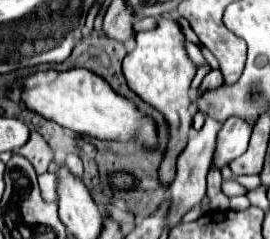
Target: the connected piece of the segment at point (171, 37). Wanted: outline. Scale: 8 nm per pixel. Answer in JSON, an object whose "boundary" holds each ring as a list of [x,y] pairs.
{"boundary":[[[162,16],[154,30],[138,32],[134,40],[136,40],[134,50],[128,52],[124,58],[124,76],[126,76],[128,88],[136,92],[136,96],[140,96],[146,104],[156,108],[168,124],[170,142],[158,168],[158,180],[160,184],[170,186],[176,174],[176,158],[186,148],[188,132],[192,126],[192,110],[190,110],[192,100],[188,96],[188,90],[196,74],[196,68],[194,68],[194,62],[186,54],[180,24],[172,16]]]}

